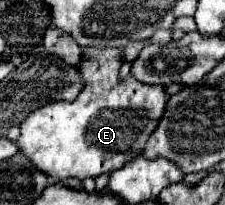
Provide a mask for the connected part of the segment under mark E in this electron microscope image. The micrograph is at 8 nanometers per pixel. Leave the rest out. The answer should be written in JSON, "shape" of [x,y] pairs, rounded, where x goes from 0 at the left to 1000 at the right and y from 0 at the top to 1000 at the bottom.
{"shape":[[[373,239],[373,259],[391,268],[382,288],[364,288],[356,307],[356,366],[382,395],[382,424],[364,434],[364,454],[347,463],[347,483],[329,502],[302,493],[258,493],[258,502],[222,502],[204,522],[160,532],[151,551],[133,551],[98,610],[89,610],[89,668],[71,688],[80,737],[107,746],[151,805],[160,824],[178,824],[187,844],[213,844],[213,863],[240,893],[267,893],[302,863],[329,873],[391,873],[391,863],[436,863],[436,854],[480,854],[516,824],[533,824],[542,805],[560,805],[569,785],[604,776],[631,737],[631,717],[649,707],[658,668],[676,659],[676,639],[693,629],[747,463],[729,444],[720,415],[649,415],[604,395],[587,366],[569,366],[551,395],[524,395],[524,337],[542,317],[542,288],[524,278],[533,239]]]}

